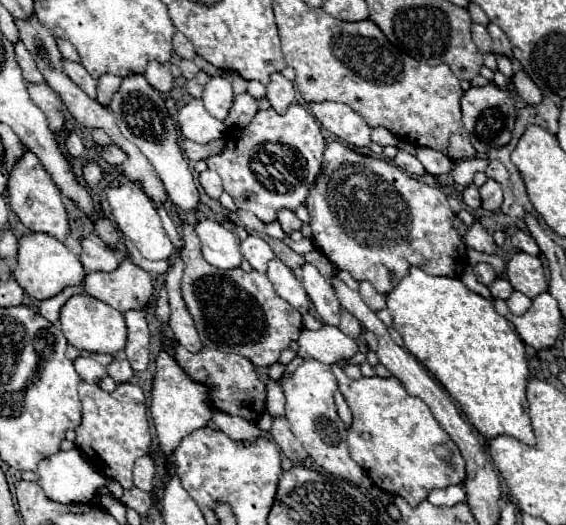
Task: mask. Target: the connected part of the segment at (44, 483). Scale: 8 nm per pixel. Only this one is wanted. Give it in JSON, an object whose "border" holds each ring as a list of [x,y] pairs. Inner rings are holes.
{"border":[[[79,449],[59,451],[59,453],[43,459],[39,463],[37,473],[39,473],[39,483],[45,491],[45,495],[57,503],[89,503],[97,495],[99,487],[103,487],[107,483],[107,477],[97,473],[97,469],[85,461],[85,457]]]}

